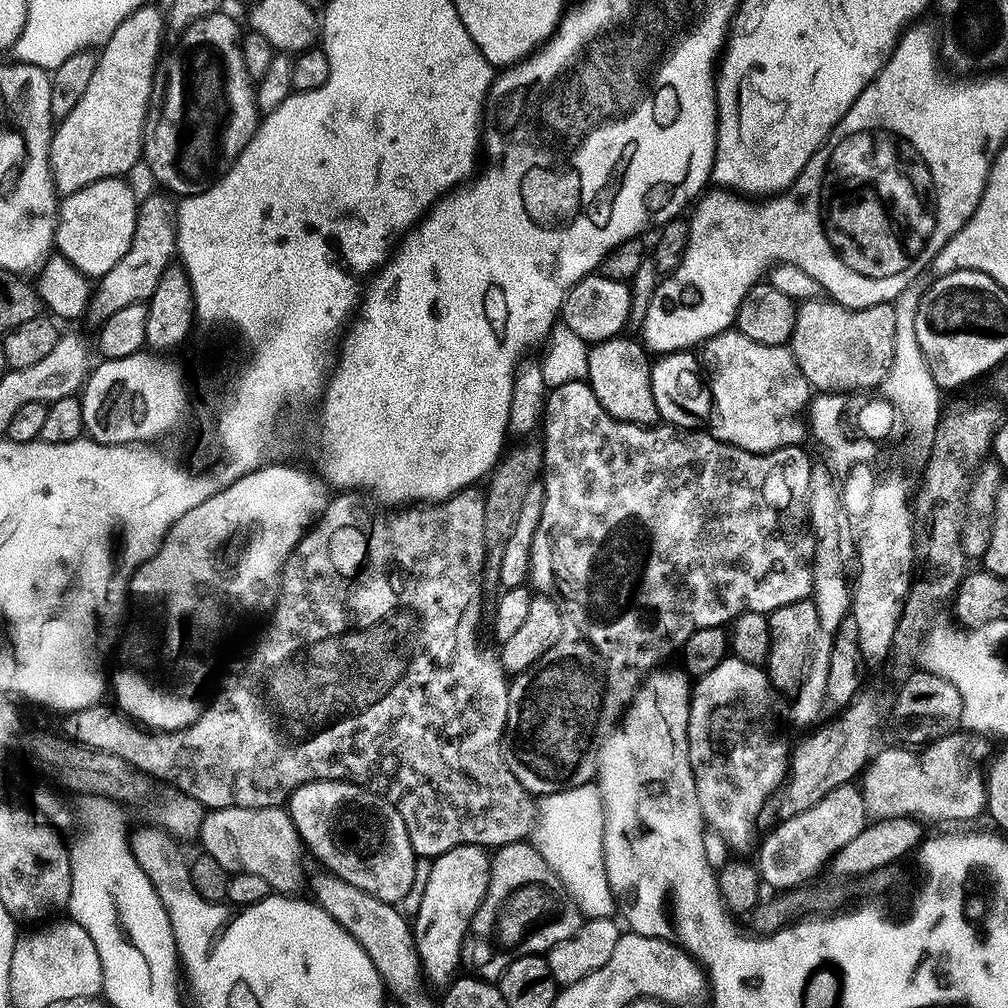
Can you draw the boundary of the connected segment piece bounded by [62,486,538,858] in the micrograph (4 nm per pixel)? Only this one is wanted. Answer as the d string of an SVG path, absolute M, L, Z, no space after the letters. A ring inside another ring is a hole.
M473 486L464 488L460 492L455 492L449 500L441 500L439 502L424 502L419 506L404 506L399 510L381 510L379 507L371 508L367 504L369 501L363 495L357 494L355 491L348 490L341 494L336 494L328 501L328 508L320 515L320 519L309 528L298 546L288 556L288 560L284 564L284 570L280 573L280 593L276 596L276 603L270 609L272 617L268 620L268 625L260 632L260 637L256 640L256 645L252 648L252 653L237 666L236 672L232 672L224 680L224 689L213 698L209 704L201 711L200 716L189 728L183 728L181 732L158 732L151 728L143 727L136 723L135 720L124 715L119 710L113 710L111 707L97 706L94 708L83 708L78 712L67 713L63 717L64 728L62 728L63 735L73 739L78 744L85 744L87 748L95 748L98 752L109 752L115 756L121 756L125 762L131 764L133 768L140 769L141 772L147 774L149 777L155 778L159 772L185 772L186 775L192 779L194 794L196 798L209 809L215 810L218 808L278 808L287 805L288 800L297 792L304 784L310 784L315 780L346 780L349 782L371 782L373 785L384 784L382 792L387 799L391 800L396 805L398 814L402 814L402 818L406 821L406 830L410 834L410 842L416 849L417 857L435 858L446 854L450 850L454 850L463 844L478 844L485 850L495 850L501 848L503 844L515 844L523 841L525 838L531 837L533 828L536 827L536 818L538 815L538 800L537 797L532 797L528 793L526 785L520 781L520 776L516 773L516 768L512 765L512 756L514 760L514 748L510 743L510 725L508 723L508 686L510 683L509 673L504 671L503 662L500 661L497 649L483 648L482 645L476 641L476 627L480 624L480 607L486 601L486 595L482 586L483 574L483 560L485 551L485 513L486 506L484 505L485 493L478 490L479 487ZM444 744L444 752L436 752Z

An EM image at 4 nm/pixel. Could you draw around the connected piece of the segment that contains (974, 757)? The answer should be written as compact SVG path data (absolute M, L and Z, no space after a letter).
M957 730L952 732L951 735L947 736L942 740L935 740L932 744L927 746L912 747L903 746L904 748L890 748L885 747L881 750L875 760L864 769L862 773L862 791L864 794L864 805L868 807L868 815L873 821L889 820L890 818L902 818L903 816L915 816L917 818L928 820L972 820L975 816L984 816L988 807L988 785L985 780L986 772L985 769L980 769L980 763L984 759L987 761L988 756L988 740L989 737L984 734L967 734L963 736L963 731Z

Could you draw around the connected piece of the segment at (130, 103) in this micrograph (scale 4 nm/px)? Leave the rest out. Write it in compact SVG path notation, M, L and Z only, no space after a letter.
M147 6L137 9L136 12L130 13L128 17L125 18L123 22L114 30L112 36L109 40L103 44L103 47L99 49L96 58L96 69L94 70L94 78L90 78L90 83L88 89L82 93L82 98L78 102L78 106L74 106L74 110L70 110L70 114L66 114L64 119L59 121L55 125L52 134L52 145L48 151L48 161L52 167L52 180L56 184L56 191L61 197L69 196L74 194L78 190L82 190L86 186L90 186L90 182L98 182L102 178L110 178L111 176L120 178L128 172L132 167L135 166L136 160L141 159L142 156L142 145L144 142L144 126L150 115L150 105L154 100L154 92L152 96L152 79L158 76L158 66L156 70L156 59L160 56L160 43L164 40L164 32L166 33L166 20L160 12L154 6Z

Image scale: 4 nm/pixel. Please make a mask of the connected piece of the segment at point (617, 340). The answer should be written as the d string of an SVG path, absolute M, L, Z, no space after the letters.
M621 334L589 347L586 382L611 417L651 426L660 420L658 406L654 406L654 390L650 390L651 369L652 360L643 343L639 339L631 340L628 334Z

